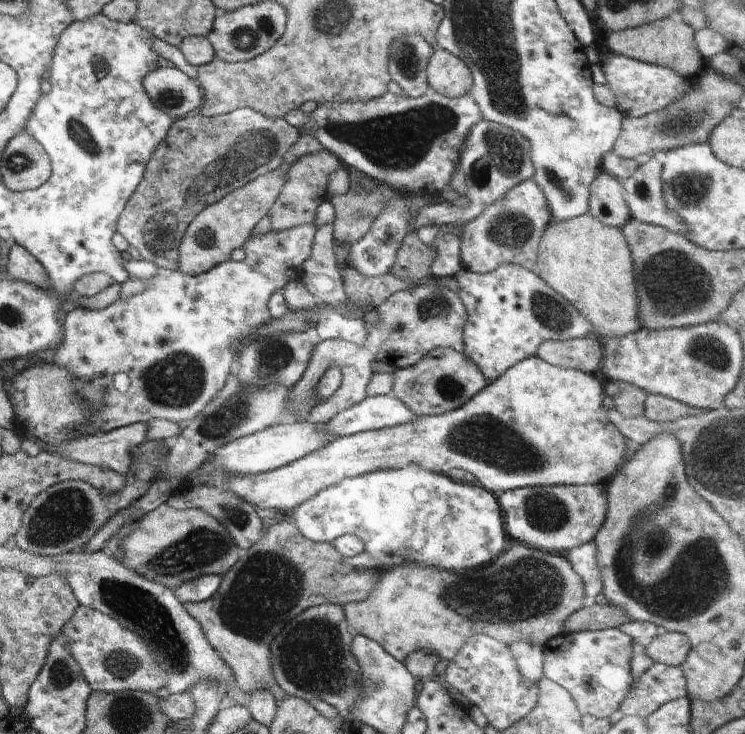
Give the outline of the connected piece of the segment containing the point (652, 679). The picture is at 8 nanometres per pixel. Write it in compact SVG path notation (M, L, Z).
M654 663L638 680L620 704L620 714L646 718L672 700L687 697L687 681L679 666Z

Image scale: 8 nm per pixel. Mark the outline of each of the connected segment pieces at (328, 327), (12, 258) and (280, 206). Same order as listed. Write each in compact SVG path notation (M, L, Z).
M320 307L320 316L314 326L318 339L331 340L342 338L356 346L364 346L364 340L368 336L365 321L360 319L345 318L340 313Z
M10 242L8 246L10 256L8 256L8 264L5 267L7 278L15 281L24 280L40 288L48 286L48 274L44 272L38 260L18 242Z
M321 149L316 153L306 154L291 168L288 168L286 183L282 190L280 190L276 201L272 204L272 209L268 212L271 220L270 232L280 232L304 224L314 225L314 220L317 218L317 209L328 198L326 190L328 176L339 167L344 166L338 158L334 154Z

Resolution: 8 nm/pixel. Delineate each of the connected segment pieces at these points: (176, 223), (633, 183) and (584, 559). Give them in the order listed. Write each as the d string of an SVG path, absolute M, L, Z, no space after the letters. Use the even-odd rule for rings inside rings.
M249 107L216 117L195 112L173 121L168 136L152 152L140 185L126 202L116 233L138 250L142 261L179 270L178 244L190 222L228 192L280 167L284 154L299 137L296 128L279 116L268 116Z
M654 156L647 158L645 163L638 166L636 172L622 184L624 202L628 206L632 219L644 224L663 227L665 230L674 232L674 234L682 234L684 238L687 238L688 228L684 226L682 218L676 212L672 212L670 206L666 206L663 194L662 163L661 157Z
M595 540L588 542L565 554L572 569L582 578L584 596L591 602L598 594L602 593L602 578L600 568L596 562Z

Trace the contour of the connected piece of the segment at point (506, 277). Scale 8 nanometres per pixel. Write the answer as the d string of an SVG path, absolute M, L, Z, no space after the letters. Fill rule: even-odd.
M516 262L500 264L488 273L462 268L455 276L458 297L467 313L463 354L480 368L489 382L524 358L535 356L538 346L544 342L592 335L592 324L570 302L546 285L540 276Z

